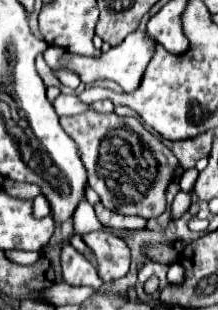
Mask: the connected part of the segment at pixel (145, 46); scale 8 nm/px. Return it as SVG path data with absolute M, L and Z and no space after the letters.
M133 32L129 34L119 46L113 46L111 50L107 52L101 52L101 56L81 56L81 54L73 54L65 48L55 48L55 46L49 46L45 52L43 52L43 58L47 62L47 66L51 70L61 70L61 68L67 68L71 72L75 72L83 84L89 84L89 82L95 82L99 78L109 78L113 82L117 82L125 92L133 92L137 86L139 86L139 80L145 72L145 66L147 66L147 60L151 58L151 48L153 48L153 40L147 36L147 32Z

